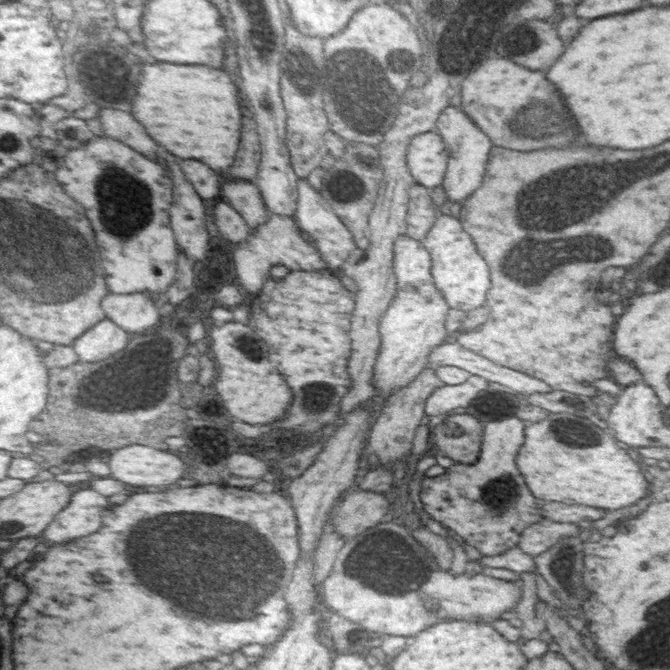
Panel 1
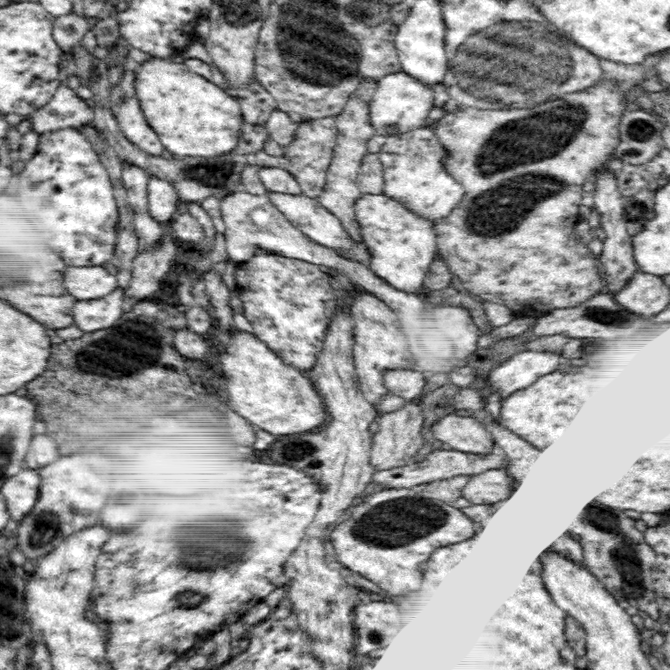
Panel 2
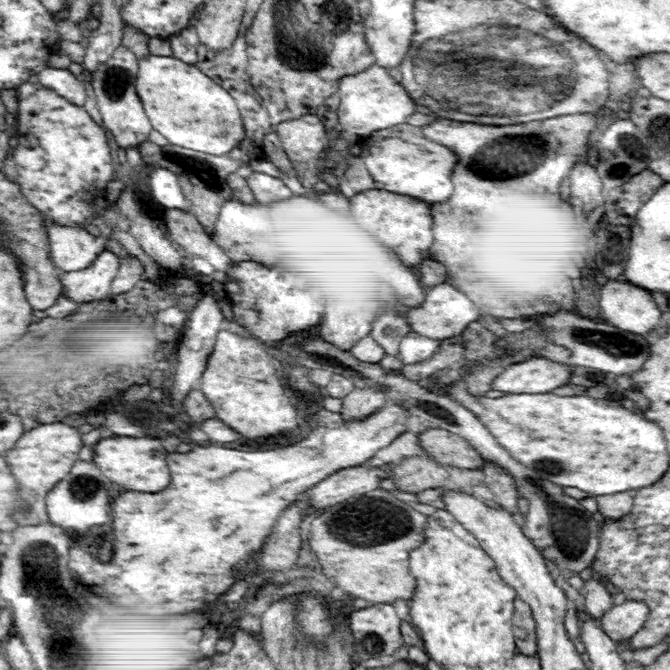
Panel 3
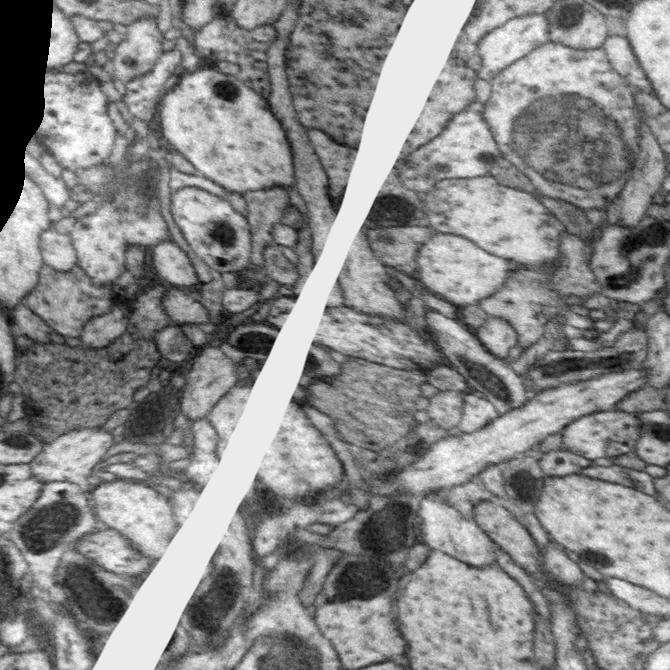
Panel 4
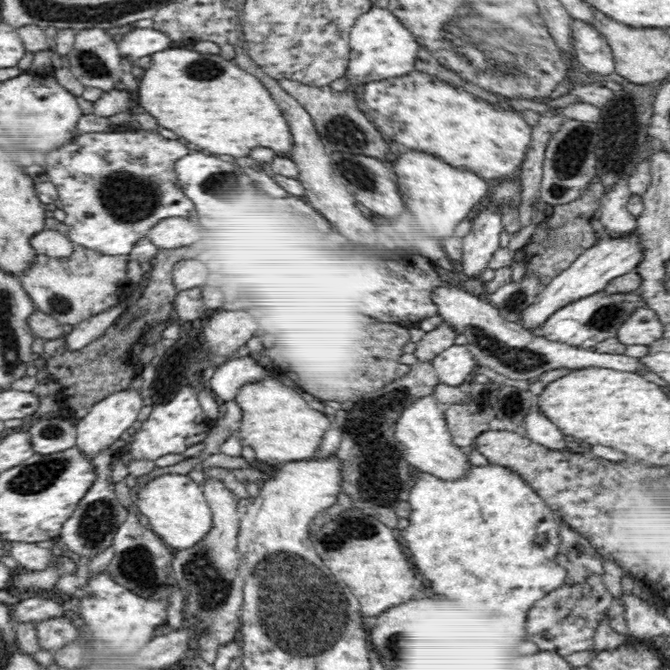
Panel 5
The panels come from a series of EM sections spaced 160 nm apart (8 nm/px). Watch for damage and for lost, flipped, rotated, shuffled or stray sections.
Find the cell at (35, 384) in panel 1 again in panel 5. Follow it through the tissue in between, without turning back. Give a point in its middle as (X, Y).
(0, 204)

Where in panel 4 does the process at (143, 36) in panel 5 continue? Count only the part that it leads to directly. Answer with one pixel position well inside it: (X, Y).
(141, 94)

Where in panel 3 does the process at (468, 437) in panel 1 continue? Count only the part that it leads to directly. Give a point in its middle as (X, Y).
(447, 448)

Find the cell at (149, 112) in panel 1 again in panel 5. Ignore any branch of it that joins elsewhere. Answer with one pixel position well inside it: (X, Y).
(219, 107)

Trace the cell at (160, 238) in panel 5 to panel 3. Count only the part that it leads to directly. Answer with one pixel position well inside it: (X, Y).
(184, 228)

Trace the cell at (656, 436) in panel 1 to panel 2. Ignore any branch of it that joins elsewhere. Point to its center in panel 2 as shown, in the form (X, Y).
(647, 294)

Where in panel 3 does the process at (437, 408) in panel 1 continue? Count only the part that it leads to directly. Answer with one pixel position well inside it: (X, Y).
(445, 313)

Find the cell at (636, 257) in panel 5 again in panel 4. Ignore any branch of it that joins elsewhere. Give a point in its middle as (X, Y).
(457, 459)

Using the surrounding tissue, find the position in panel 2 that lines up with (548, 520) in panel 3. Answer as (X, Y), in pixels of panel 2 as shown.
(605, 546)

